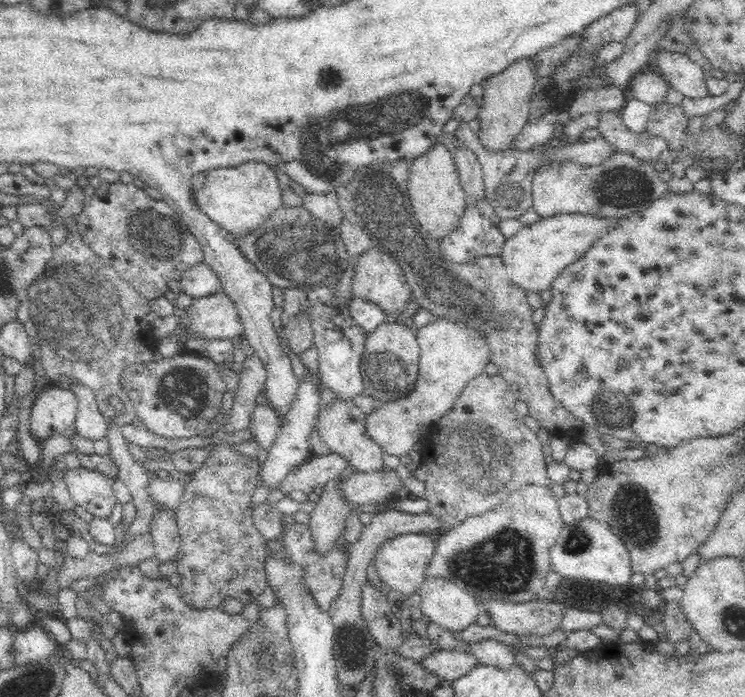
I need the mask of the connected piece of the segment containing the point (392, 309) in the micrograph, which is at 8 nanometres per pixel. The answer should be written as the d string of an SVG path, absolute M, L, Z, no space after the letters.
M369 247L356 258L354 265L351 282L353 296L373 302L391 319L402 315L402 310L410 302L411 290L399 264L389 254Z

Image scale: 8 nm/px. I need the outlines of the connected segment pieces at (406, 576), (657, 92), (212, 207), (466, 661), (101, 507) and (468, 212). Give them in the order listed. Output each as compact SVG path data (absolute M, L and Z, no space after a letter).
M426 532L399 534L383 542L373 558L374 566L383 584L403 595L416 598L417 588L426 578L425 570L436 550L438 535Z
M641 71L629 82L630 94L640 102L656 105L664 102L670 84L659 71Z
M248 161L238 166L224 166L207 171L202 188L194 192L194 198L202 211L218 226L226 229L234 238L244 238L251 230L257 229L269 216L282 205L281 189L278 186L276 170L263 162Z
M442 649L429 654L420 663L428 672L450 681L468 674L474 666L480 665L477 658L470 652Z
M74 468L63 475L72 500L98 518L108 518L118 502L111 490L113 480L96 470Z
M467 200L458 228L438 242L440 258L458 264L478 257L498 256L505 240L499 226L482 214L472 200Z

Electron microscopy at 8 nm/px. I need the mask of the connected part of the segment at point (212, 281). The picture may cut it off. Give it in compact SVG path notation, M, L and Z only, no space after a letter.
M204 261L186 270L178 281L183 292L194 299L221 291L220 277Z

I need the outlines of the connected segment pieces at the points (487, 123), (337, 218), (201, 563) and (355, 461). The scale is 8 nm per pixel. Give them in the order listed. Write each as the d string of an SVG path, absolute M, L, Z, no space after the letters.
M532 58L512 62L506 70L492 74L481 85L484 87L484 104L479 108L477 119L480 120L481 130L478 132L480 142L490 152L508 149L514 137L522 131L528 120L530 100L543 81L534 75L536 67Z
M297 189L303 196L303 206L307 208L309 215L316 217L329 230L340 230L343 221L343 212L338 202L336 190L330 190L326 194L314 194Z
M212 443L206 446L206 448L209 450L209 452L211 452L211 456L199 470L196 470L193 473L185 486L182 486L180 504L178 504L177 512L175 514L181 536L181 545L178 550L178 554L176 554L176 558L174 558L174 560L177 562L177 572L181 575L181 583L177 586L177 589L180 591L180 595L182 595L183 603L191 608L194 608L195 610L221 608L222 602L228 597L238 599L244 604L257 603L259 599L258 596L260 596L260 594L266 590L266 586L268 586L266 571L264 571L264 560L266 560L267 556L267 540L256 528L252 516L254 508L250 506L250 502L252 502L252 494L254 494L254 490L256 490L257 487L256 480L258 480L258 472L261 464L259 464L257 460L252 460L243 456L240 452L235 452L232 450L232 444L229 443Z
M334 398L326 407L319 410L317 416L319 436L331 448L332 453L344 457L356 472L380 472L384 469L384 453L380 445L368 436L366 417L367 414L356 407L354 402Z

